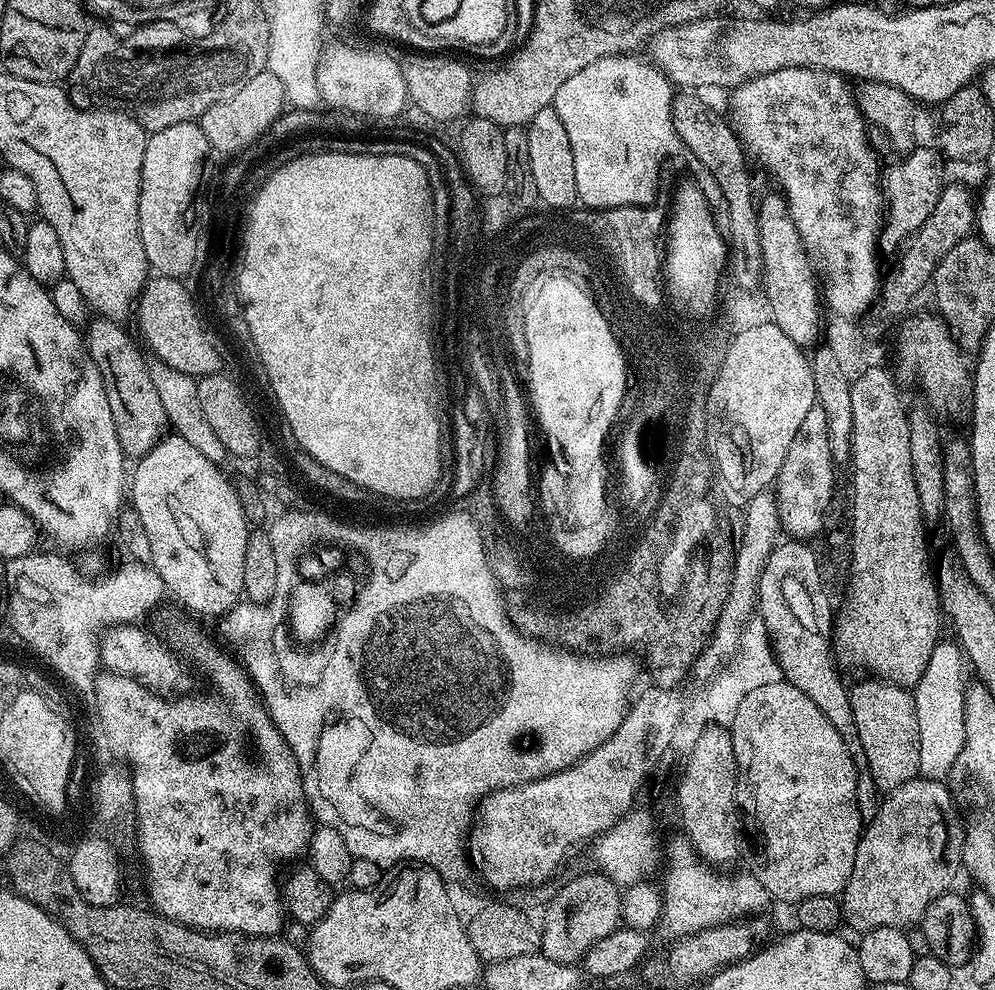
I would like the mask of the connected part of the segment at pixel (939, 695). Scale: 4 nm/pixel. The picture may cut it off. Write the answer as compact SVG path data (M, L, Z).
M938 642L934 646L934 654L930 654L930 662L926 662L926 670L914 689L920 735L920 776L924 778L943 777L964 744L963 690L966 679L962 668L966 662L960 644L944 643Z

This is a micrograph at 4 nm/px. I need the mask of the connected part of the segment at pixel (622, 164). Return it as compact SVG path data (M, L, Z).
M621 54L590 62L590 66L562 82L551 102L570 137L574 182L578 182L576 199L585 209L612 209L616 204L648 200L653 183L662 179L660 168L664 164L664 152L668 152L676 137L672 125L674 85L654 64L638 57L636 54Z

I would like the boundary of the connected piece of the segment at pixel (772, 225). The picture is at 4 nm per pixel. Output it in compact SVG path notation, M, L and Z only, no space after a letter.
M761 195L756 218L760 221L760 246L765 267L764 288L766 297L770 298L771 306L775 309L774 322L782 330L782 334L790 338L790 342L794 342L799 348L811 349L822 336L822 292L818 287L812 260L804 249L798 230L789 217L787 204L781 197Z

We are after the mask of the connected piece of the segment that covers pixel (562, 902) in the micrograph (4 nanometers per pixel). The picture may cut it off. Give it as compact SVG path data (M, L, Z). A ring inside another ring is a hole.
M599 871L584 872L573 880L568 880L552 896L552 901L544 908L544 925L539 925L539 951L546 958L559 964L575 965L583 961L594 942L602 942L606 934L621 927L621 889Z

